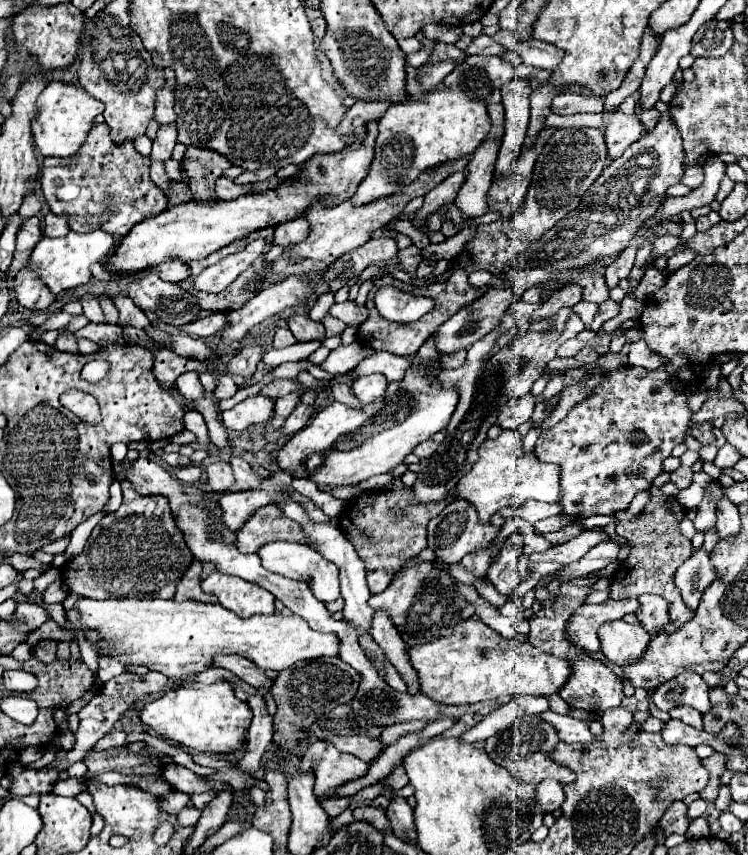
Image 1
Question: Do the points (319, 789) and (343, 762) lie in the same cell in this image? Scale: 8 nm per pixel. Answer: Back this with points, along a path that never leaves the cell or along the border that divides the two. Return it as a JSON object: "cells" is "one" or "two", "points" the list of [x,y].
{"cells":"one","points":[[327,781]]}

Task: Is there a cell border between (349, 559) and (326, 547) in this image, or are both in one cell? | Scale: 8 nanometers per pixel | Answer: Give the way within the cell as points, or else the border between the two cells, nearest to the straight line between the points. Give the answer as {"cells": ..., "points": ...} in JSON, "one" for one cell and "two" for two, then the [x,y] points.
{"cells":"one","points":[[345,547]]}

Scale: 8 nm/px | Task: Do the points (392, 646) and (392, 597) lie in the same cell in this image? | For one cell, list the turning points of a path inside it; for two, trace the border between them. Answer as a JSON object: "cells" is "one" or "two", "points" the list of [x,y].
{"cells":"two","points":[[374,610],[383,609],[389,613],[389,616],[395,623],[396,629],[400,632],[402,639],[405,641],[405,644],[408,645]]}

